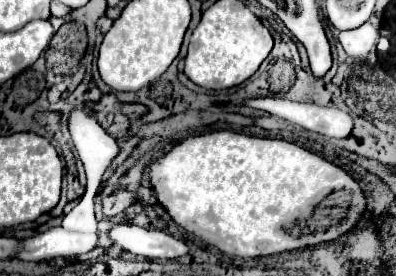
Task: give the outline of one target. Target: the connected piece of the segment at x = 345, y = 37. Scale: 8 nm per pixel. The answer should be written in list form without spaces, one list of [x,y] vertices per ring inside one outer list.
[[[365,22],[355,30],[347,30],[339,34],[339,44],[343,46],[345,54],[351,58],[365,56],[371,48],[375,48],[377,40],[379,40],[379,32],[369,22]]]

